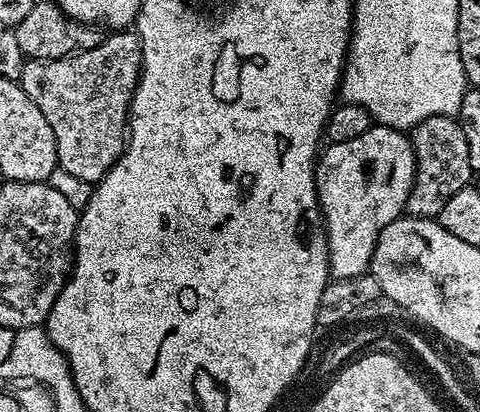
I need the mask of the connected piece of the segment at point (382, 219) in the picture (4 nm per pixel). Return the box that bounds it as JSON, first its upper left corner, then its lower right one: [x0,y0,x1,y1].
[314,125,415,278]

